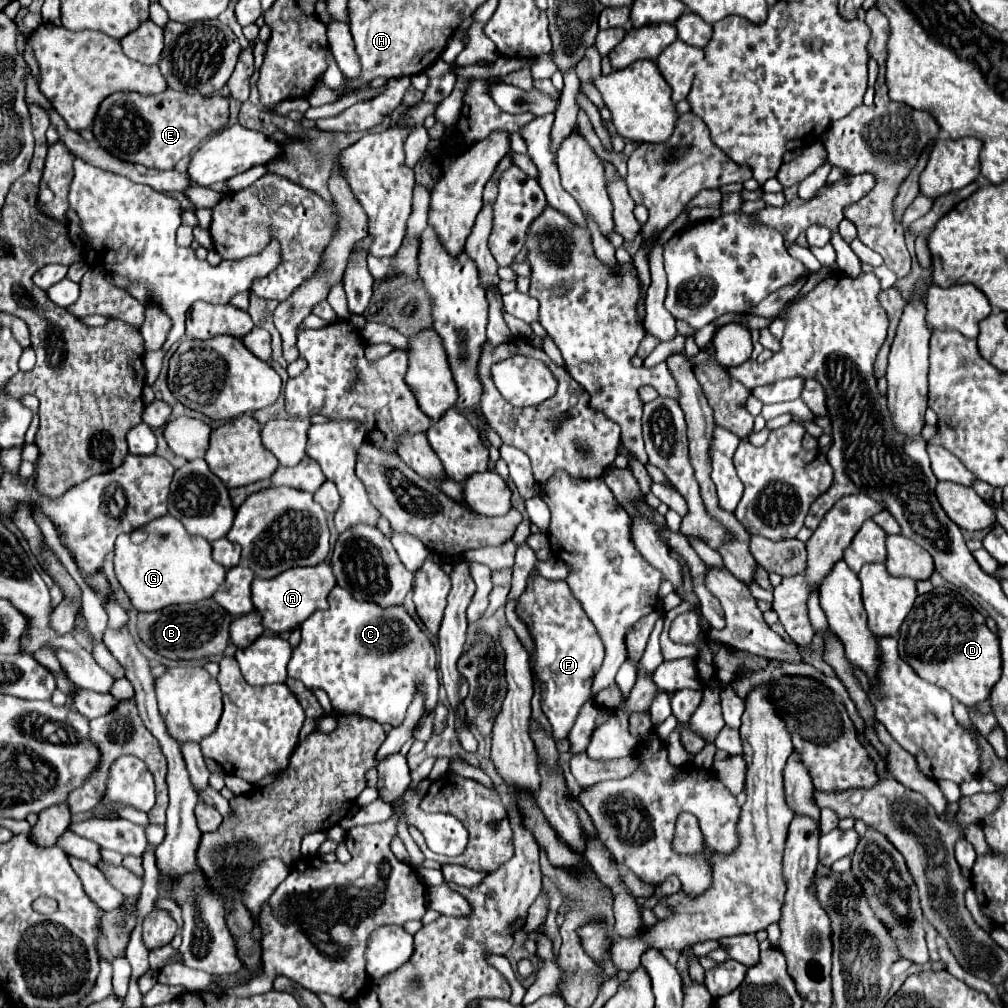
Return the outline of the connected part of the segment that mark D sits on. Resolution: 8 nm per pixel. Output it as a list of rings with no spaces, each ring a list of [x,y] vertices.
[[[945,586],[917,596],[913,610],[899,628],[899,652],[917,676],[947,690],[965,706],[987,700],[989,688],[993,688],[997,676],[1001,676],[997,634],[987,628],[985,618],[967,598]]]

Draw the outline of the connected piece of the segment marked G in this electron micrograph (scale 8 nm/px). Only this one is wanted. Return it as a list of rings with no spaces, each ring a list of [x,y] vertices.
[[[167,514],[145,524],[141,532],[145,532],[141,542],[133,542],[131,534],[121,534],[117,538],[113,558],[117,580],[139,612],[153,612],[169,604],[205,600],[211,598],[223,584],[225,568],[213,562],[209,542],[201,536],[191,536],[177,518]]]

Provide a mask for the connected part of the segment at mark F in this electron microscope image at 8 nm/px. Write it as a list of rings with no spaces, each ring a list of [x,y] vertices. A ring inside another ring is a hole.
[[[539,574],[529,576],[527,588],[519,596],[515,612],[525,622],[535,644],[531,664],[541,686],[543,714],[553,726],[555,740],[565,740],[581,704],[589,698],[591,678],[601,668],[605,656],[603,642],[565,580],[547,580]]]

